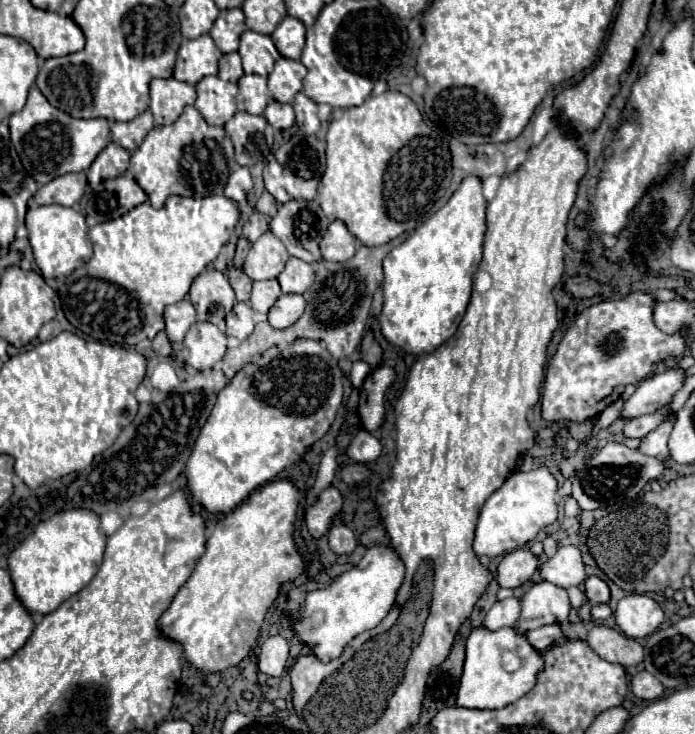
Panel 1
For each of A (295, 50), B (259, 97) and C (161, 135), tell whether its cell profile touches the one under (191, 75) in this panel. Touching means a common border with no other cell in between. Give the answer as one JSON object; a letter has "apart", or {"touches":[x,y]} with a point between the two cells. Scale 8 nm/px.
{"A":"apart","B":"apart","C":"apart"}

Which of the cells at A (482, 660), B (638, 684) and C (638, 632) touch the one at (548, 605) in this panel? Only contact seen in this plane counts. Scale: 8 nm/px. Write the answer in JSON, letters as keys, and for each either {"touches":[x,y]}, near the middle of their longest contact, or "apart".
{"A":{"touches":[518,631]},"B":"apart","C":"apart"}

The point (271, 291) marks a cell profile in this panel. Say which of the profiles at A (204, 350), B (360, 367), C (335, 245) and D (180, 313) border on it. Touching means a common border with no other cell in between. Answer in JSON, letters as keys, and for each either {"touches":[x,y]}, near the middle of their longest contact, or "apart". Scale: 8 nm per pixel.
{"A":"apart","B":"apart","C":"apart","D":"apart"}

